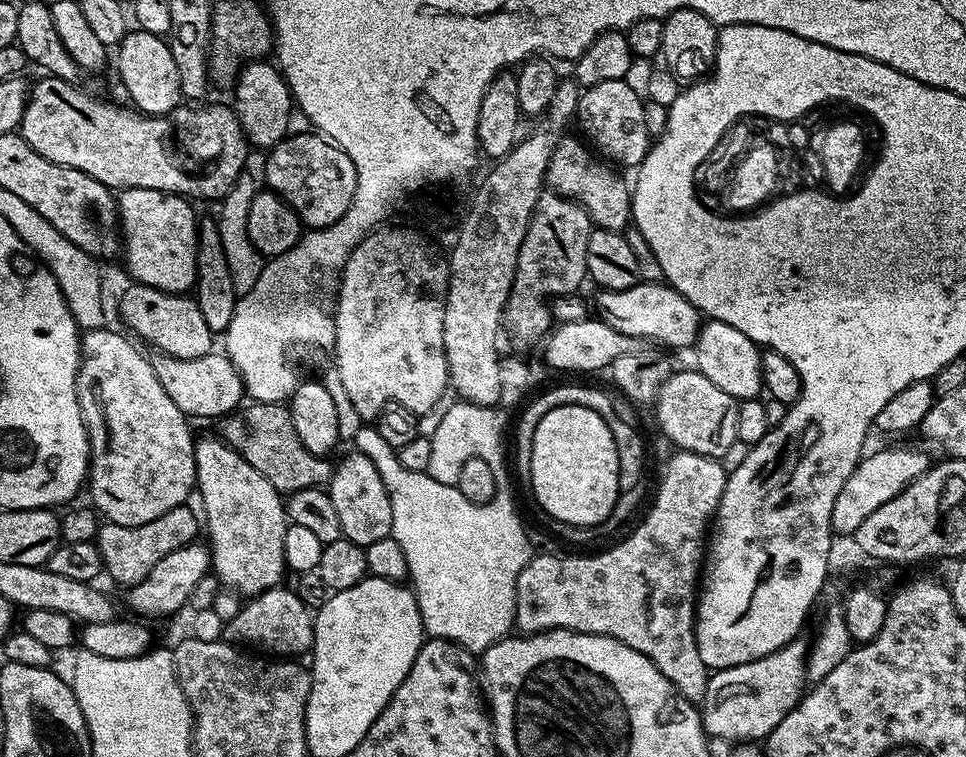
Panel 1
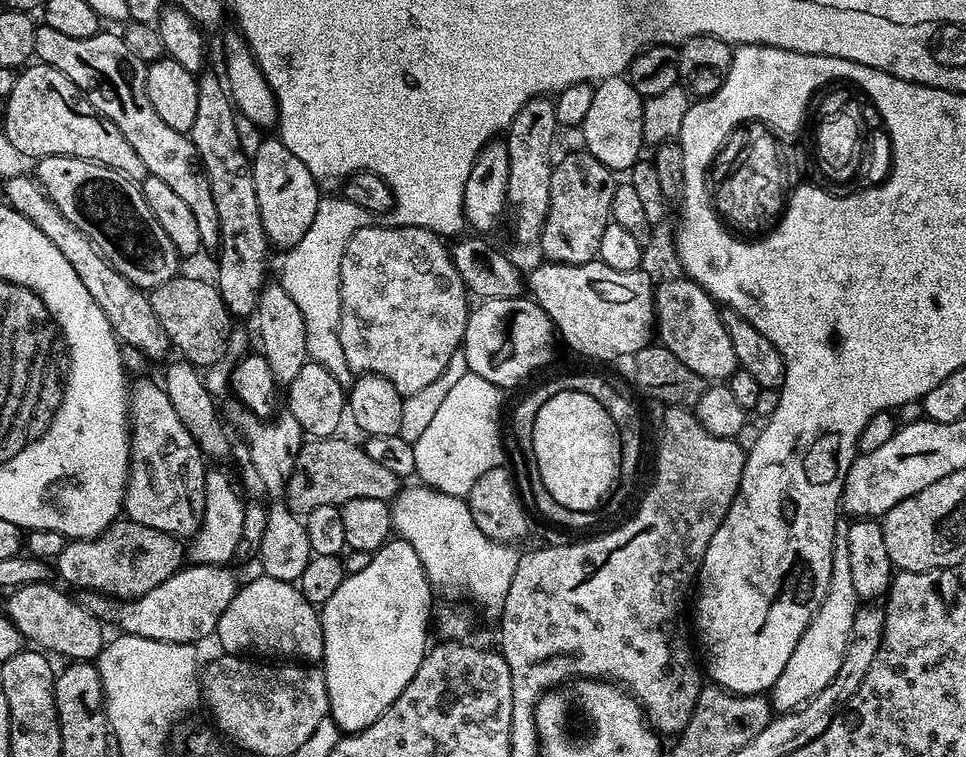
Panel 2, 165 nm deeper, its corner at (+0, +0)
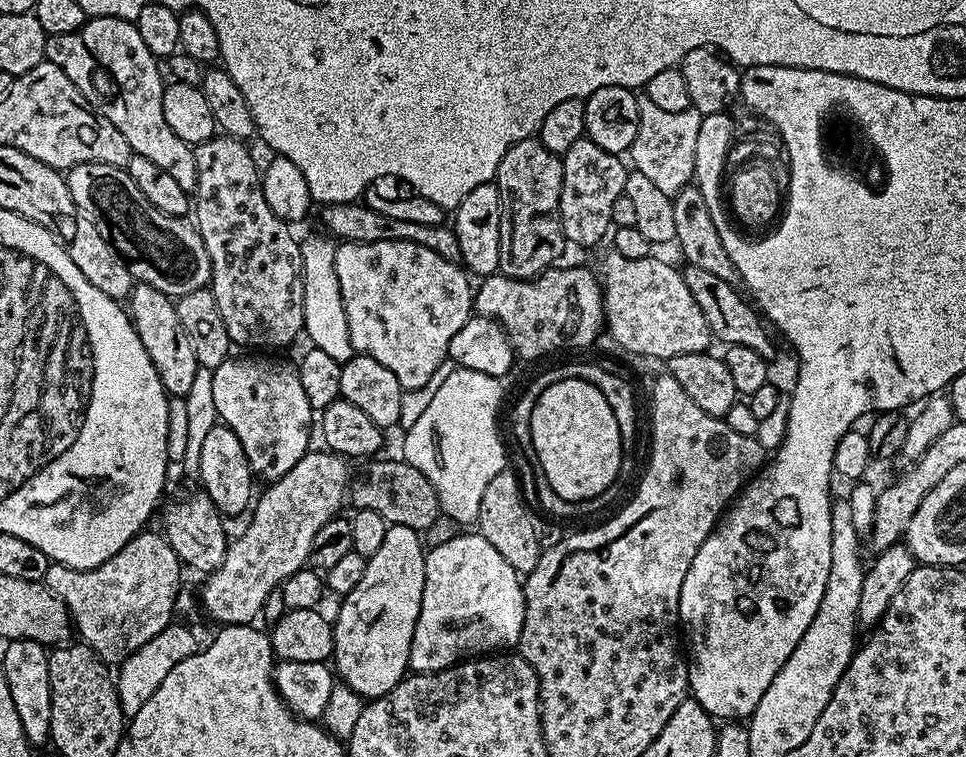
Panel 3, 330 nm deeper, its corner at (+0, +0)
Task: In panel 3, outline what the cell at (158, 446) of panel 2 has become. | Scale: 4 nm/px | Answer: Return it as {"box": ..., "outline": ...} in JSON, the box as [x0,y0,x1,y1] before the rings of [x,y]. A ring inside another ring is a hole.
{"box":[162,490,230,574],"outline":[[[196,490],[189,494],[185,500],[176,500],[173,504],[165,503],[162,508],[164,512],[164,528],[162,535],[170,542],[174,554],[178,554],[181,565],[185,569],[193,568],[196,572],[210,574],[222,566],[222,560],[226,558],[226,550],[230,543],[230,535],[224,529],[225,517],[216,509],[216,503],[211,500],[203,490]]]}

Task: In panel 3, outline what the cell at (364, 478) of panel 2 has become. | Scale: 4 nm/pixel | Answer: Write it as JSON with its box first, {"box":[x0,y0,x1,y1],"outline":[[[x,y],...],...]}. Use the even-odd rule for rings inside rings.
{"box":[350,458,442,534],"outline":[[[376,458],[371,461],[368,472],[353,479],[350,484],[350,504],[353,509],[359,510],[369,508],[378,514],[391,526],[410,526],[410,530],[421,534],[427,533],[429,526],[436,520],[441,519],[442,513],[438,494],[434,486],[414,465],[403,458],[397,460],[380,460]]]}

